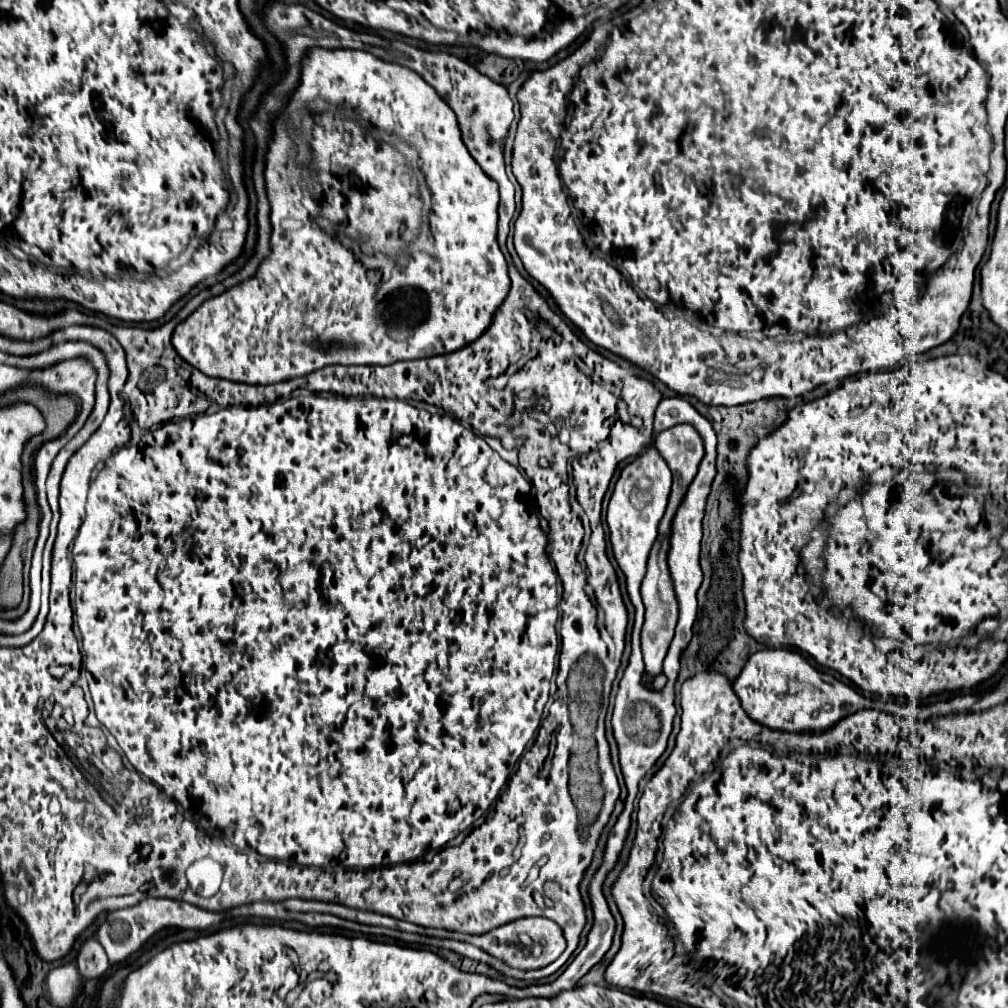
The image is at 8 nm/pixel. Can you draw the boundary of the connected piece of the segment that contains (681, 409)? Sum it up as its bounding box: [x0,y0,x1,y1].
[654,397,718,445]

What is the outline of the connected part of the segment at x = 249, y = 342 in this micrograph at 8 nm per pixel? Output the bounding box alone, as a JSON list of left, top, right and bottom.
[170,47,510,385]

